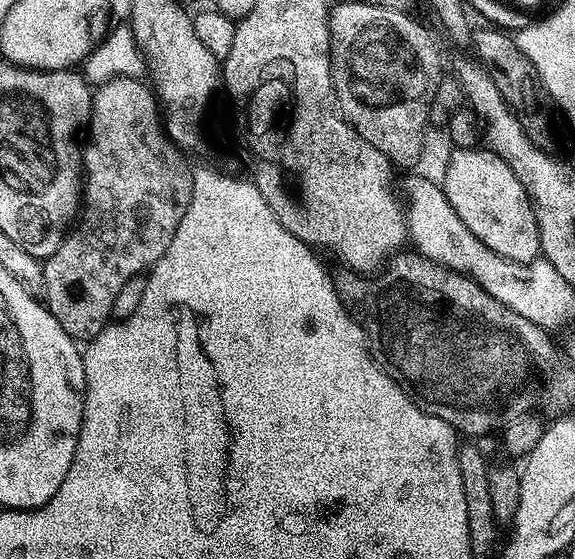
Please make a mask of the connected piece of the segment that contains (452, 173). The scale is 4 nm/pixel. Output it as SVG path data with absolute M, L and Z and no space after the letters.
M457 149L455 153L444 170L442 185L462 224L466 224L466 228L486 244L486 248L498 252L498 256L515 262L536 261L541 257L538 220L526 188L522 188L522 180L510 172L506 160L490 149Z

